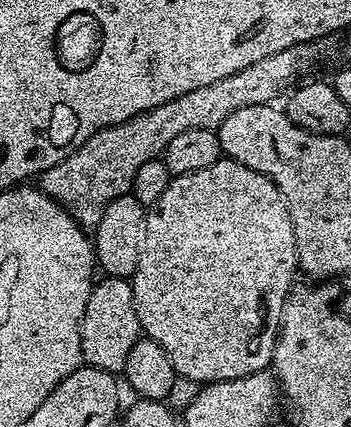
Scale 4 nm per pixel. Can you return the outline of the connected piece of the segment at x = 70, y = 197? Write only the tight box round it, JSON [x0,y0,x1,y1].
[37,43,315,229]

